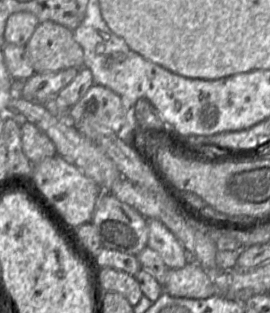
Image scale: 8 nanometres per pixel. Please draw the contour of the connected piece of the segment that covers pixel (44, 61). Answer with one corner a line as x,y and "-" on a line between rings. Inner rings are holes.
52,21
40,22
25,48
35,73
52,73
84,67
84,52
74,39
73,31

